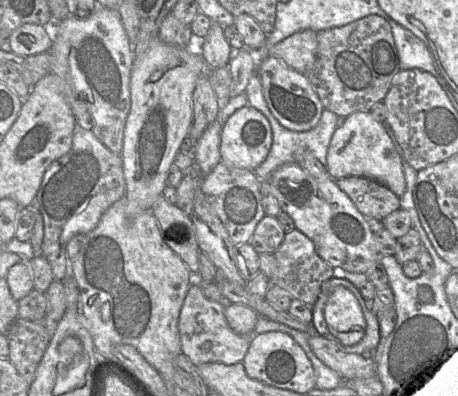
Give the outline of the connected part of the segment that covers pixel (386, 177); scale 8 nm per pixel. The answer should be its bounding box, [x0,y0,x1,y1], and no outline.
[326,112,405,197]

